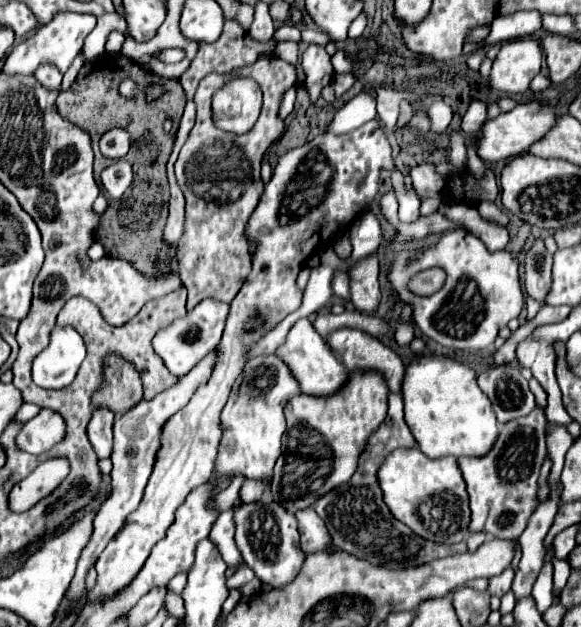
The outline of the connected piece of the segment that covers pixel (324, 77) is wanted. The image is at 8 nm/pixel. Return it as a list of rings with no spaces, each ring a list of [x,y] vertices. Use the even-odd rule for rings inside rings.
[[[309,45],[307,51],[301,57],[301,65],[305,71],[305,89],[309,95],[309,103],[317,105],[317,99],[321,95],[321,89],[331,83],[333,79],[333,65],[331,65],[331,57],[327,55],[327,51],[323,47],[317,45]]]

